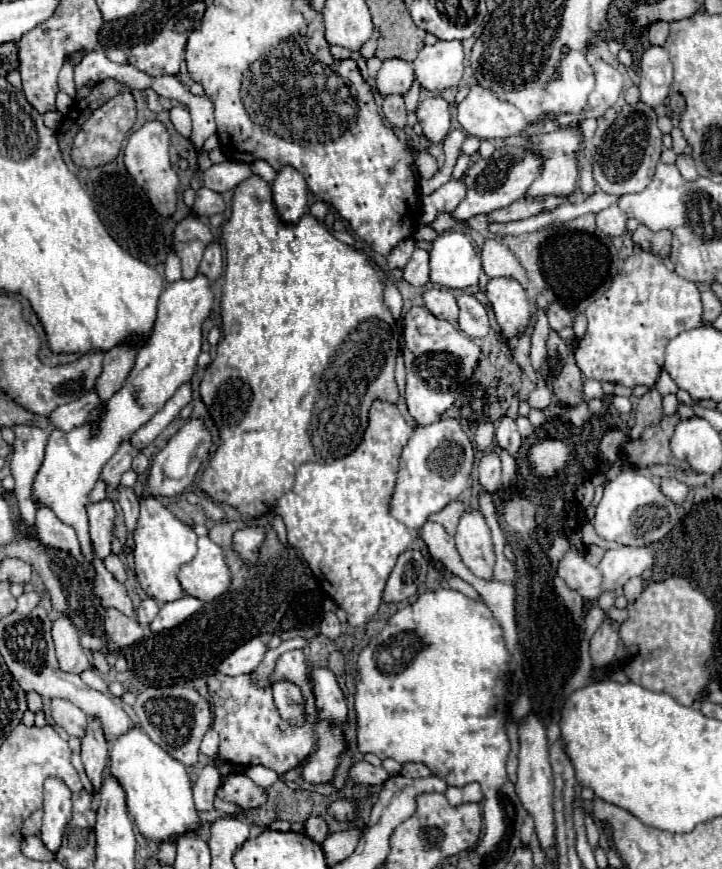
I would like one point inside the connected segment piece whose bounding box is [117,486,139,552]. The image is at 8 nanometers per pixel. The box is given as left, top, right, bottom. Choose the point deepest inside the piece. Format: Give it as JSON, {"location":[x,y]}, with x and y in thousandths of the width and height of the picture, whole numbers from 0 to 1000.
{"location":[179,580]}

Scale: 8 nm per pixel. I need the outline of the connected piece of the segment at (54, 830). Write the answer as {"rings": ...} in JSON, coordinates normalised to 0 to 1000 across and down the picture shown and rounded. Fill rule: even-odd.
{"rings":[[[68,893],[60,904],[60,953],[57,967],[73,980],[84,974],[84,962],[98,944],[98,909],[79,893]]]}

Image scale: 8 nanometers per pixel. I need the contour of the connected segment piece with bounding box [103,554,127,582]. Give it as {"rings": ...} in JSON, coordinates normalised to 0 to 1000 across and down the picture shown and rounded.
{"rings":[[[151,638],[151,640],[143,644],[143,649],[145,649],[145,654],[148,654],[165,670],[173,670],[173,665],[176,665],[173,651],[170,651],[170,647],[168,647],[159,638]]]}

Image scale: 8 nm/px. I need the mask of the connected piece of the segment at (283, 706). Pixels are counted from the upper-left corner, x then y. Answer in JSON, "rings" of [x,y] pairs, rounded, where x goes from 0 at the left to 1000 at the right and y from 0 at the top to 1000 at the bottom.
{"rings":[[[384,783],[378,785],[375,794],[386,824],[400,835],[420,835],[425,824],[422,824],[422,803],[417,799],[417,792],[400,783]]]}

